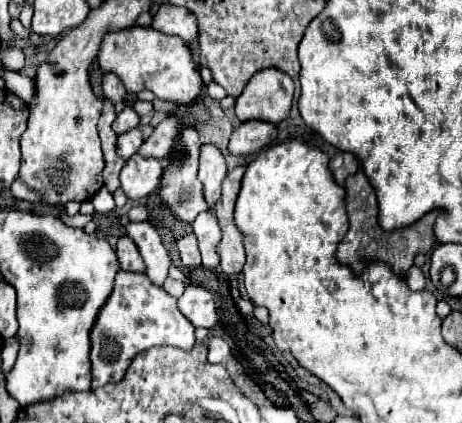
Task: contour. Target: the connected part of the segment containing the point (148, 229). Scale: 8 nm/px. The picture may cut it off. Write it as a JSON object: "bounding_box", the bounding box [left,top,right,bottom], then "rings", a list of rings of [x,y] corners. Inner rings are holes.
{"bounding_box":[126,222,172,286],"rings":[[[130,222],[126,226],[126,234],[130,234],[130,238],[140,250],[150,282],[162,286],[168,276],[168,268],[172,266],[172,260],[160,240],[158,230],[150,222]]]}

